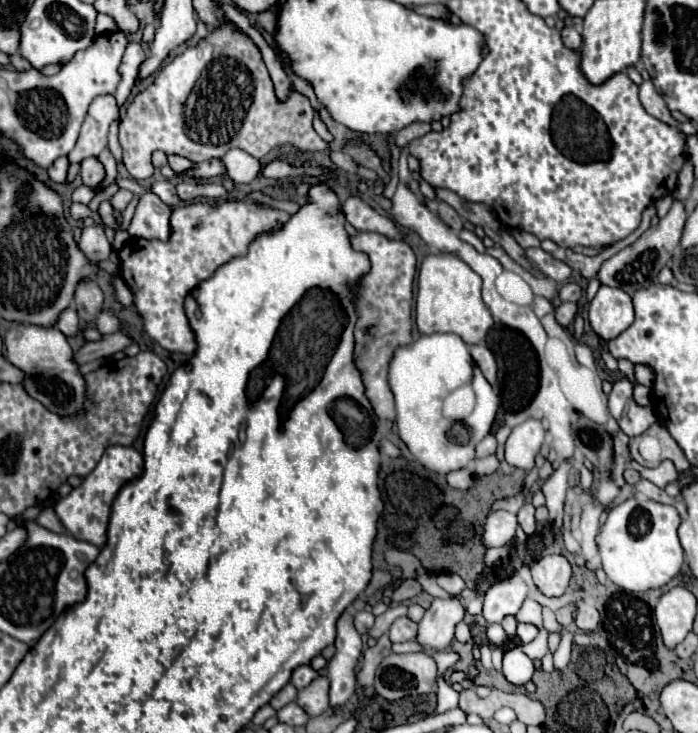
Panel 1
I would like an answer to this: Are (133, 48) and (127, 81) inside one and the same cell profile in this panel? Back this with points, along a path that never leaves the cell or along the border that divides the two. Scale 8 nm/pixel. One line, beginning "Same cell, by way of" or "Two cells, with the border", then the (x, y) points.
Same cell, by way of (132, 65)

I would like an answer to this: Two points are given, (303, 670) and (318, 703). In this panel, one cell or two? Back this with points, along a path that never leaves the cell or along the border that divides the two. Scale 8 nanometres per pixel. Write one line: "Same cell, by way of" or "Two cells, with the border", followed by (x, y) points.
Two cells, with the border (299, 690), (304, 689), (304, 687), (307, 687), (314, 679), (316, 679), (316, 677), (319, 677), (320, 673)

